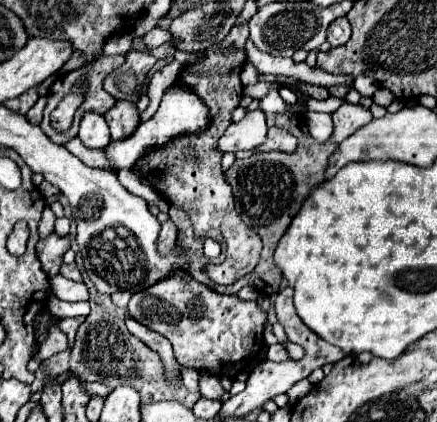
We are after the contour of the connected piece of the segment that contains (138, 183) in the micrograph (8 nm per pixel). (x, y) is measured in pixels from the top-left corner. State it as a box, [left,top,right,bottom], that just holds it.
[117,170,169,212]

